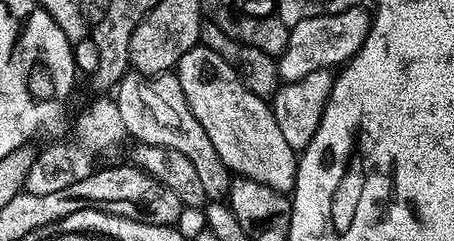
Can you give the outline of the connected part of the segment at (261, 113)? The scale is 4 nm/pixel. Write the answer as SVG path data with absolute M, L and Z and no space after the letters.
M203 43L186 51L174 72L182 83L182 95L186 95L194 119L202 123L202 131L210 135L214 151L218 151L228 170L235 176L254 179L254 183L266 183L266 187L279 193L291 194L296 186L298 153L283 138L271 104L247 89L234 67Z

